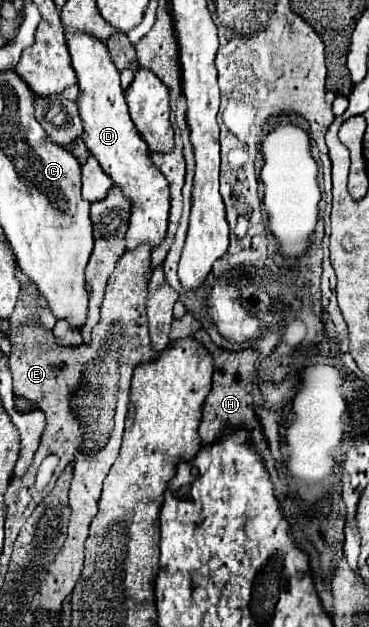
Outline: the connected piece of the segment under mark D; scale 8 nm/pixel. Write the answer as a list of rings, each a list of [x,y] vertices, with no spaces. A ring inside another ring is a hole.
[[[65,29],[67,47],[71,55],[71,65],[77,73],[79,85],[79,113],[83,119],[83,141],[89,151],[97,157],[105,173],[113,179],[113,183],[131,199],[131,221],[125,235],[127,249],[135,249],[141,243],[149,243],[157,247],[165,239],[167,217],[169,217],[169,187],[167,179],[153,165],[147,143],[137,133],[125,103],[125,95],[119,83],[119,71],[107,51],[97,37],[85,31]]]

